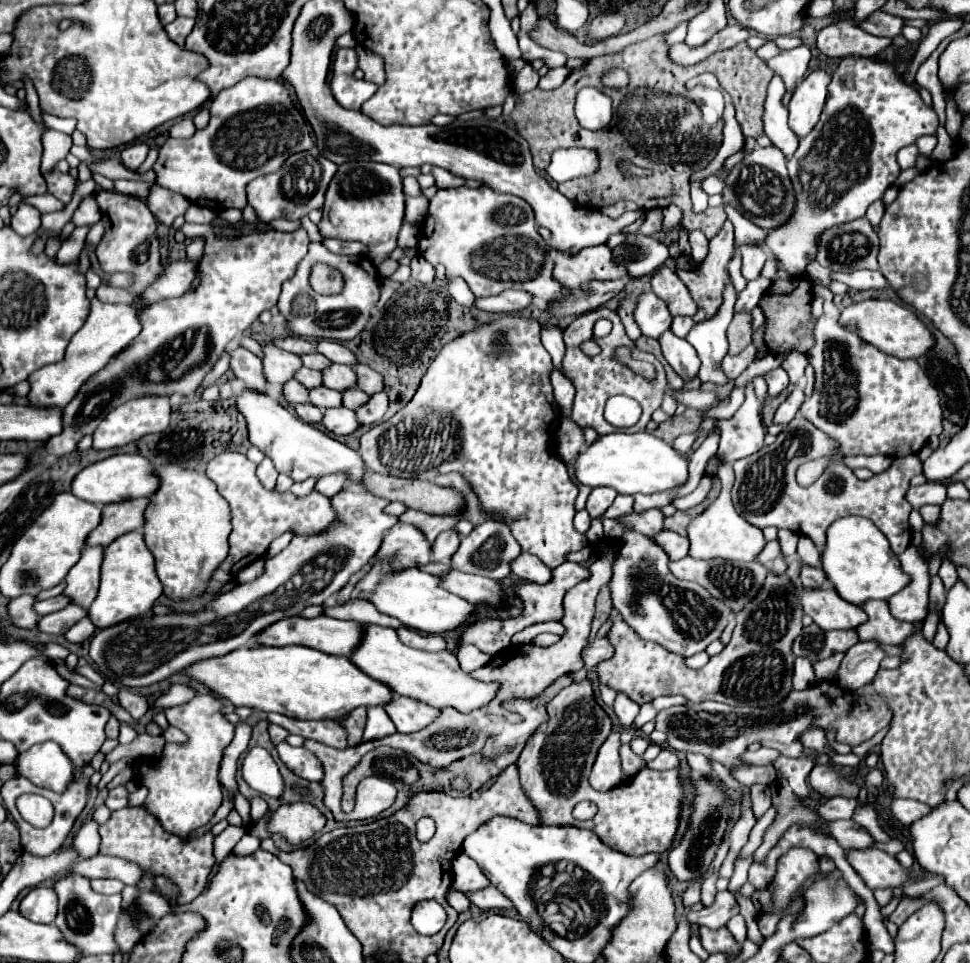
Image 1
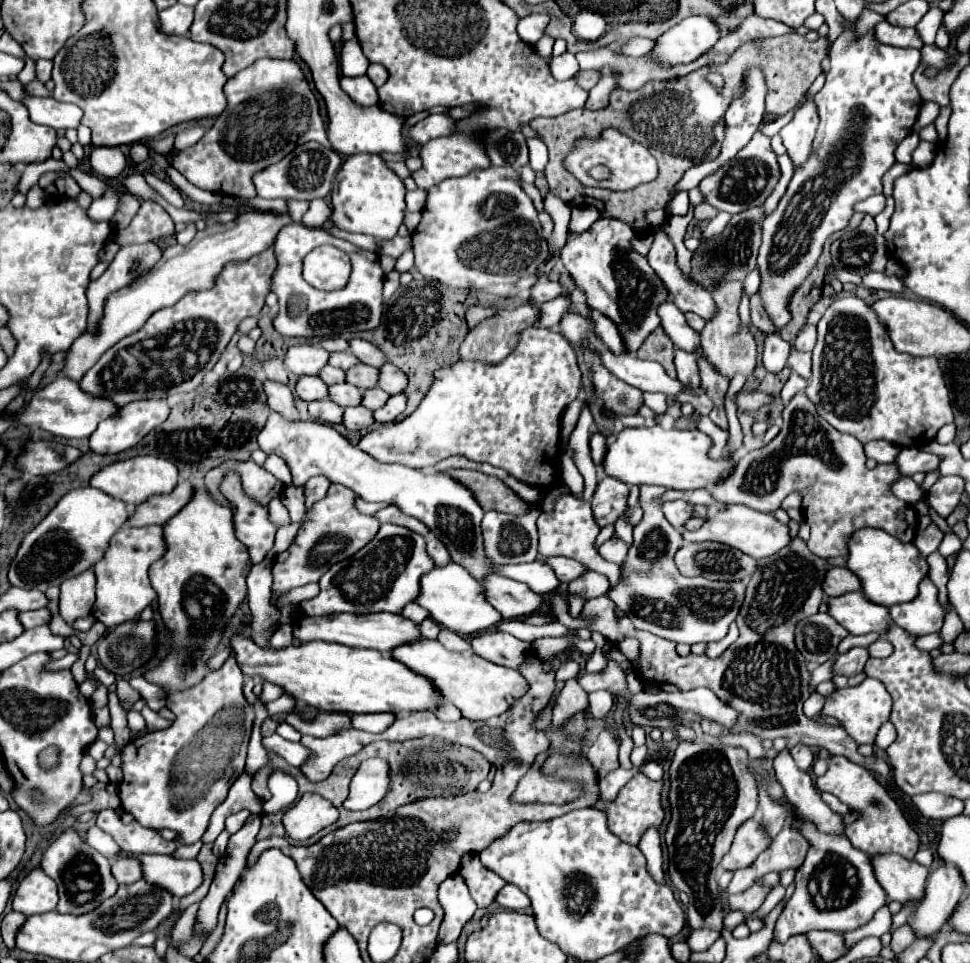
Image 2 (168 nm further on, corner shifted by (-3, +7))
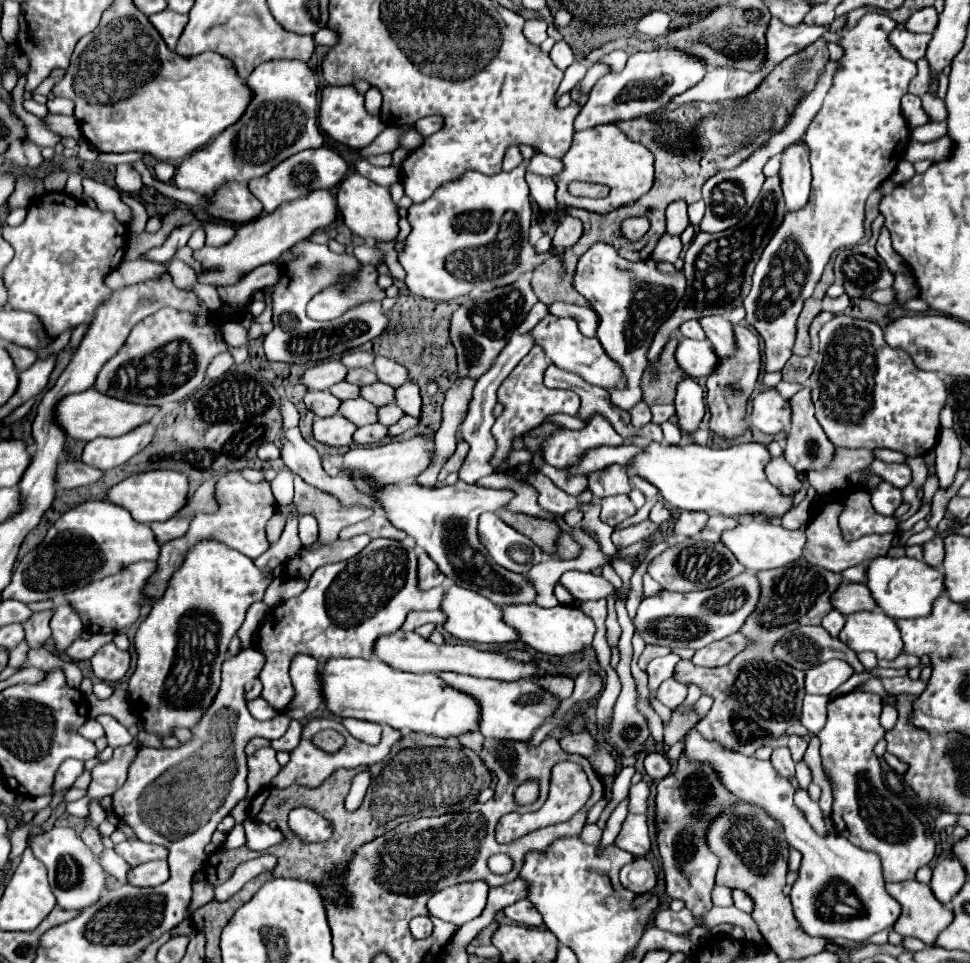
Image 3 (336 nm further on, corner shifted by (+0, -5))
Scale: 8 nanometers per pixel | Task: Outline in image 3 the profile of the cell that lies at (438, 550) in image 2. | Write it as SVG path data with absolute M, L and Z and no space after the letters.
M416 546L416 556L418 556L418 588L430 590L434 586L442 586L446 576L438 570L434 560L430 560L430 556L426 556L426 552L418 546Z

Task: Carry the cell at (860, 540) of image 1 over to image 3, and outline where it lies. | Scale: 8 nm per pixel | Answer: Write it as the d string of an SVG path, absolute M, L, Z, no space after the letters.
M882 556L870 562L866 586L870 588L880 610L884 610L888 616L896 620L920 618L920 616L930 616L934 600L944 592L944 574L922 560L914 560L908 556L902 558Z

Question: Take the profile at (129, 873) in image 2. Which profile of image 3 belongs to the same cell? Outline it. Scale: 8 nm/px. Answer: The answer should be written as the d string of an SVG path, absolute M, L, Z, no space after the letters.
M158 860L158 862L146 862L130 870L128 876L132 886L158 886L168 880L168 862Z

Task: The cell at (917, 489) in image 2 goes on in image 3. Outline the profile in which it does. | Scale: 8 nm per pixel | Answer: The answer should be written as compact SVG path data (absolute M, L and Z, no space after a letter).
M880 482L878 486L874 486L870 490L870 498L872 498L874 510L880 512L882 516L892 516L894 510L902 504L902 492L886 482Z

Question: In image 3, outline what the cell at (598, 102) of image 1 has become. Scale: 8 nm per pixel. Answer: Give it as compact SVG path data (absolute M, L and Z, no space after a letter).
M666 48L654 52L636 52L628 58L628 64L622 72L610 72L594 84L590 100L578 112L580 116L576 118L576 130L632 120L636 116L648 118L666 108L674 96L698 84L704 78L706 70L708 68L706 64L702 64L702 60L694 60L694 56L686 56L684 52L674 52Z

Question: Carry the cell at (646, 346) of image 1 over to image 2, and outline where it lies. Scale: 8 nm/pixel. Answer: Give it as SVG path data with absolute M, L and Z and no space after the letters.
M655 328L645 338L641 348L637 350L637 358L641 358L641 360L657 360L669 372L669 376L677 378L675 364L673 364L673 350L675 350L675 344L669 340L669 336L665 336L665 332L661 328Z

